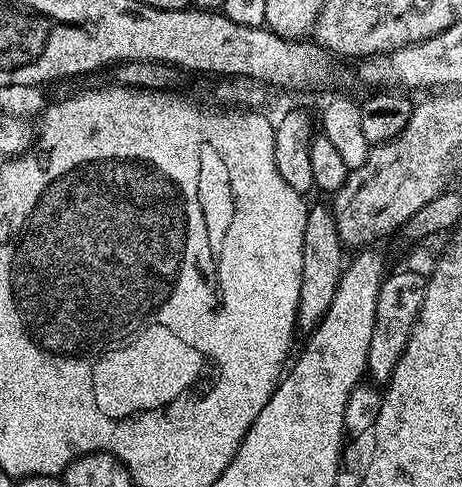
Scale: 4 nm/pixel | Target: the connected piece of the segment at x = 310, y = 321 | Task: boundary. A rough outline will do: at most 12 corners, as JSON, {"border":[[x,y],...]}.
{"border":[[332,206],[303,229],[298,332],[319,325],[339,289],[347,248]]}

